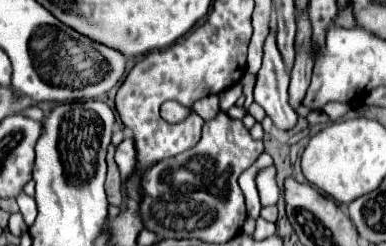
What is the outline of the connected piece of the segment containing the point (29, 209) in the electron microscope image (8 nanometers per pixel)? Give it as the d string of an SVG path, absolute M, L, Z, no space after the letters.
M21 191L21 193L17 195L17 205L19 205L19 211L21 211L21 215L23 215L25 225L31 227L33 221L35 221L35 217L37 217L37 205L35 205L35 199Z

